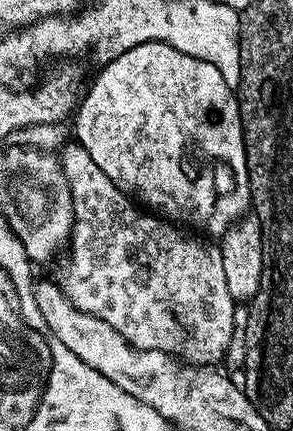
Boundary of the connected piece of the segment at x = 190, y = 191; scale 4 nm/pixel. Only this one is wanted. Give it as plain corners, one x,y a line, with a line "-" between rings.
160,41
141,43
121,55
117,55
112,61
106,62
103,69
95,77
95,82
86,86
81,100
73,114
75,121
74,140
89,155
93,155
93,163
113,179
115,186
132,198
144,201
148,210
154,211
164,219
170,219
175,223
195,220
207,233
222,235
226,233
230,225
240,221
251,209
251,188
249,187
249,175
247,174
247,156
245,155
245,143
243,142
243,124
239,114
239,98
236,90
228,78
213,63
205,63
201,59
193,59
193,55
185,55
185,51
177,51
177,47
169,47

